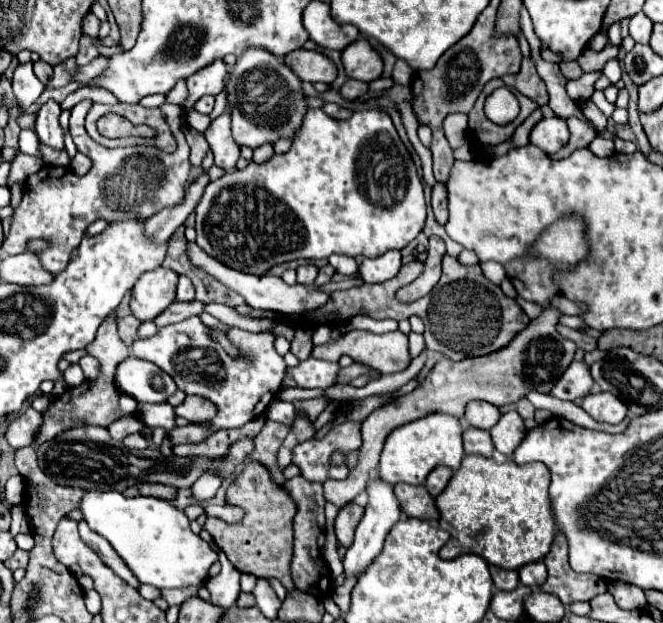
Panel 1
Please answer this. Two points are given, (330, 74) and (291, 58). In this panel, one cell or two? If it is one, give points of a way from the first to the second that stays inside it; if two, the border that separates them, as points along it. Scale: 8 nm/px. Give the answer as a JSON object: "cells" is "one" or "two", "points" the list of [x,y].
{"cells":"one","points":[[328,75]]}

